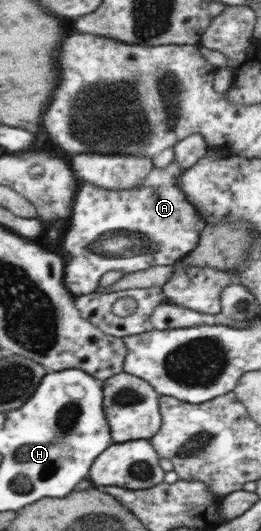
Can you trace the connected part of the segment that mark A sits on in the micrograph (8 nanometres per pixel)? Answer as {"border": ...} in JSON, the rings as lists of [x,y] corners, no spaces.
{"border":[[[173,159],[164,168],[154,167],[142,185],[127,190],[107,190],[91,183],[83,183],[75,201],[74,220],[60,238],[61,250],[65,252],[65,286],[74,297],[82,297],[98,291],[103,274],[112,270],[139,272],[152,266],[173,265],[187,257],[197,245],[201,232],[206,228],[202,215],[187,200],[183,189],[178,186],[184,168]]]}

